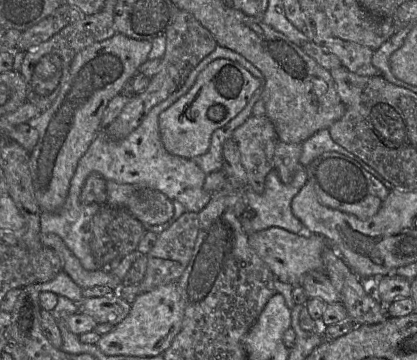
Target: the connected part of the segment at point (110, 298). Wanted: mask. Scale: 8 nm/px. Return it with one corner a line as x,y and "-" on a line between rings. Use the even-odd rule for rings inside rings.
112,294
84,298
78,308
97,323
108,323
115,327
128,316
131,304
117,294

